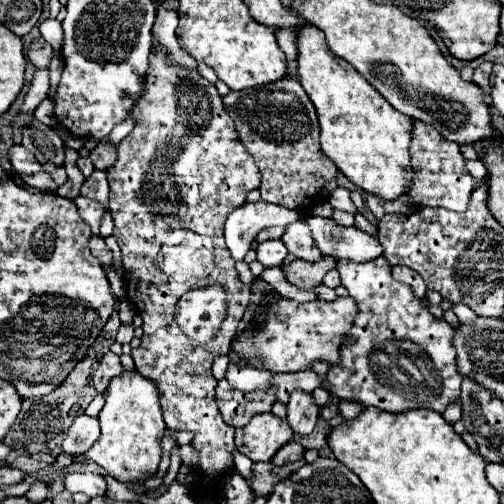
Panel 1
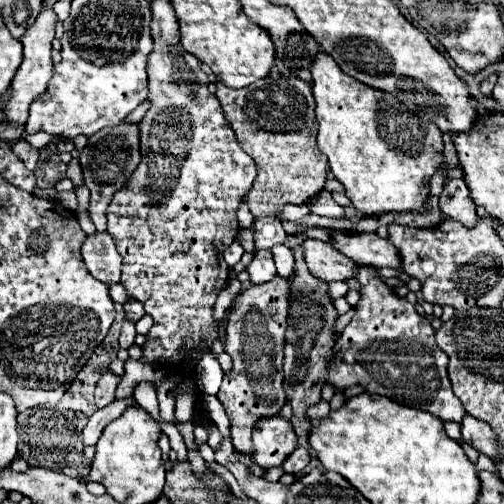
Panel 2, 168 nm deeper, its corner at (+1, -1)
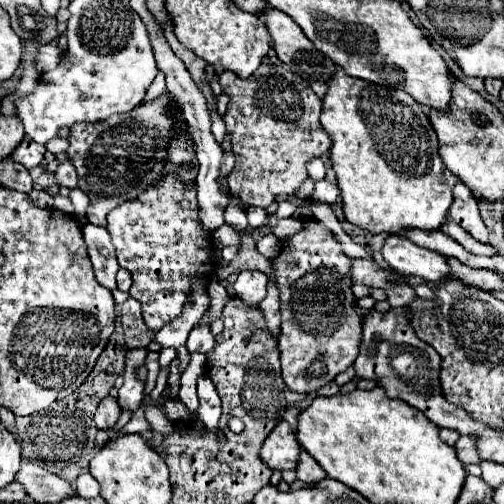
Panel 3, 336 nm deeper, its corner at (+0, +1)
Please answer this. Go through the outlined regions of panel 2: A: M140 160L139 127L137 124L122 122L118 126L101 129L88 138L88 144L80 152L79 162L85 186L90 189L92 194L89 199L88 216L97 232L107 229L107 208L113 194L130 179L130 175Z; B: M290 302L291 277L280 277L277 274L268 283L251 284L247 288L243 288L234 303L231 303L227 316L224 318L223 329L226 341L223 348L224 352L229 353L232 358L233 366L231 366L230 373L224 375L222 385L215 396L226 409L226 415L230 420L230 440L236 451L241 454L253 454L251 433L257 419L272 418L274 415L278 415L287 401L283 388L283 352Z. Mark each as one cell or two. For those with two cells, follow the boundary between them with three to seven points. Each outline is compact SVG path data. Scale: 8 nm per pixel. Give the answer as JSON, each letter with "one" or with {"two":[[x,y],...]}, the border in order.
{"A":"one","B":"one"}

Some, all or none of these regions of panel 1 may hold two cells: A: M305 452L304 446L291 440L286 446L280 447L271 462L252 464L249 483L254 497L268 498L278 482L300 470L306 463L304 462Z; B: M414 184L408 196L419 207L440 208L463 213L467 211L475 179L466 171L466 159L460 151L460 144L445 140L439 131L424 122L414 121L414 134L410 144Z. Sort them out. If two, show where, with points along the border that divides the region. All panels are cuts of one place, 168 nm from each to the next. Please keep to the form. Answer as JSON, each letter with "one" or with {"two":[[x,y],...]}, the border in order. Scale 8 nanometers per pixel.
{"A":{"two":[[303,459],[301,458],[283,465],[276,465],[270,462]]},"B":"one"}

